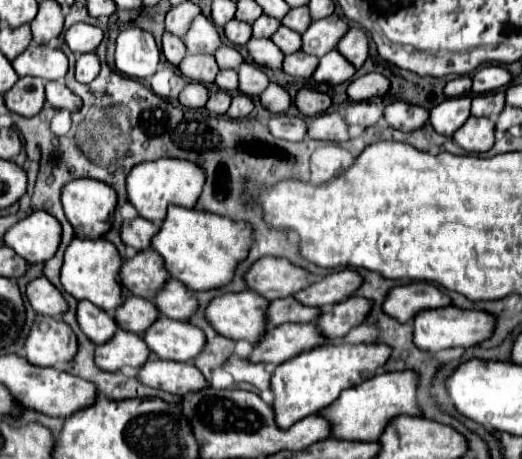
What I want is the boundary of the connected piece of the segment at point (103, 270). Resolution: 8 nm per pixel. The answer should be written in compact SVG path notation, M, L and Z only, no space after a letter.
M74 238L66 252L64 252L64 264L60 272L60 282L68 294L72 294L76 300L90 300L98 308L112 312L118 304L122 304L126 292L122 290L118 270L120 270L122 258L116 250L116 246L104 238Z

